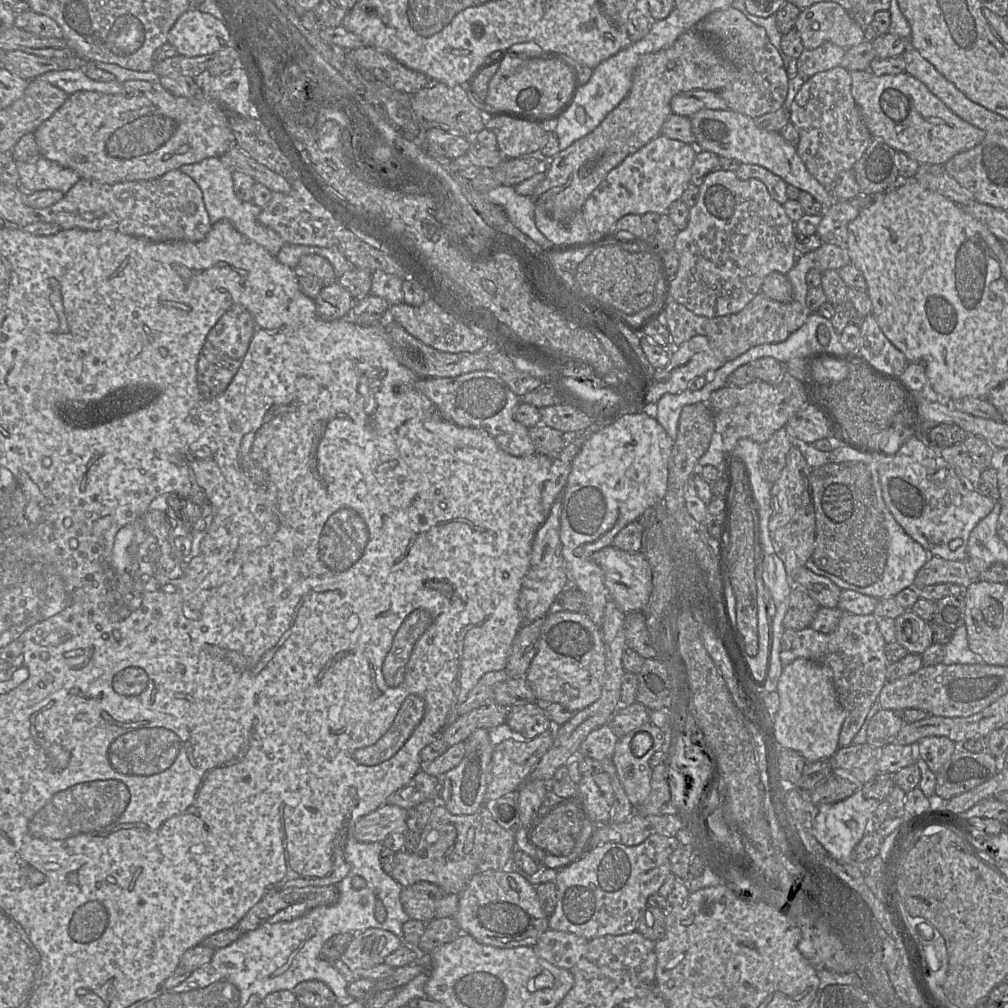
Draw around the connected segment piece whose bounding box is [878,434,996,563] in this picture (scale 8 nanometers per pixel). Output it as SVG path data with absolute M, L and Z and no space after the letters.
M926 434L923 439L913 435L895 454L878 457L878 474L884 502L904 531L933 556L966 563L970 533L993 510L996 501L976 489L967 489L953 467L941 457L941 450L926 442Z

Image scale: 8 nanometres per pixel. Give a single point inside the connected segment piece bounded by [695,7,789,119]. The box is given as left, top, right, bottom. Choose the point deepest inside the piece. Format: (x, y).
(761, 85)

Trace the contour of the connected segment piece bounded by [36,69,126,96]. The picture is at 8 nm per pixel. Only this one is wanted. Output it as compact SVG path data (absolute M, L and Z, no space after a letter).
M85 69L50 71L36 78L62 89L68 96L82 90L104 94L126 94L122 84L117 80L110 82L92 80L86 75Z

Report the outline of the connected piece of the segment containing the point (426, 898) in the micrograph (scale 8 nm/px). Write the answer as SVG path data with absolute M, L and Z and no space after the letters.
M420 881L403 887L400 901L410 919L426 924L436 918L437 903L446 895L439 886Z

